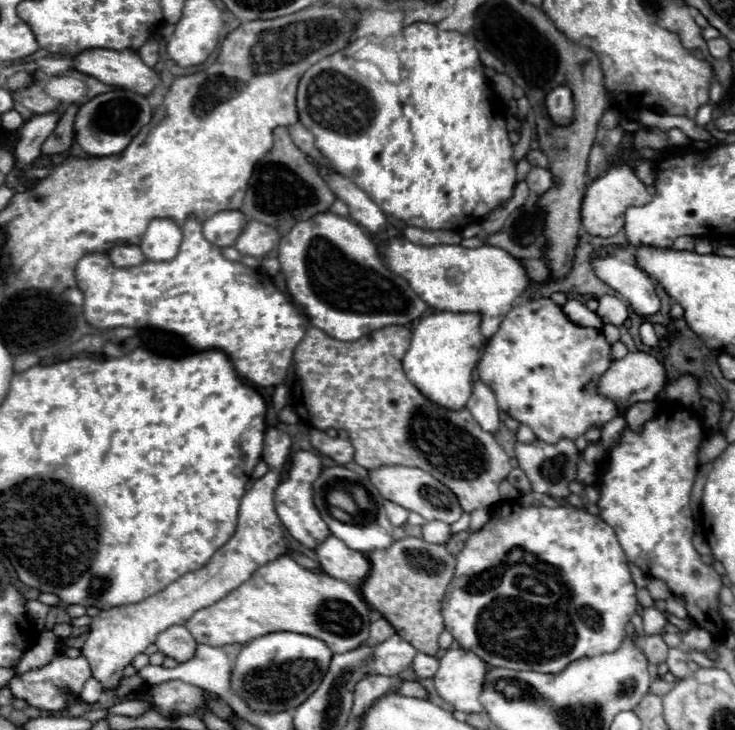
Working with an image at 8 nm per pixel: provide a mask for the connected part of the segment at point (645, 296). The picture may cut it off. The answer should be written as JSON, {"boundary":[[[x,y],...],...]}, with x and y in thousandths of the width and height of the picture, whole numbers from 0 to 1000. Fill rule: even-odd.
{"boundary":[[[820,348],[804,353],[804,367],[810,378],[839,397],[869,433],[886,433],[897,427],[899,414],[891,403],[891,386],[867,362]]]}

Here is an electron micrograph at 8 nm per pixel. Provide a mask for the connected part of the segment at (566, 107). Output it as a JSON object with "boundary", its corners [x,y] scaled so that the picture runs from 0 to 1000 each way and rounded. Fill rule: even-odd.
{"boundary":[[[763,118],[747,126],[744,132],[744,151],[752,167],[758,170],[774,170],[780,162],[780,137],[777,137],[777,123]]]}

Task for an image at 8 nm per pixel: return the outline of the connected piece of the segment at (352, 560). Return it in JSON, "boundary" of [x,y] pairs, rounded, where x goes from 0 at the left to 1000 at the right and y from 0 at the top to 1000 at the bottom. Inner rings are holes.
{"boundary":[[[448,734],[439,745],[434,745],[429,751],[429,759],[442,786],[459,795],[467,795],[483,805],[494,800],[494,795],[499,792],[499,784],[505,781],[502,767],[491,756],[472,751],[456,734]]]}

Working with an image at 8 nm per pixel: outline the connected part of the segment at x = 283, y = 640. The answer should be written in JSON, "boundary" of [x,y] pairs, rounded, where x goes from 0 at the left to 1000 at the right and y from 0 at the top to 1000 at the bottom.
{"boundary":[[[369,866],[363,871],[352,871],[331,885],[325,893],[325,910],[320,901],[320,912],[314,921],[314,942],[336,962],[341,973],[350,975],[385,975],[399,973],[429,942],[437,937],[453,893],[439,882],[439,877],[429,877],[426,871],[407,871],[399,866]]]}

